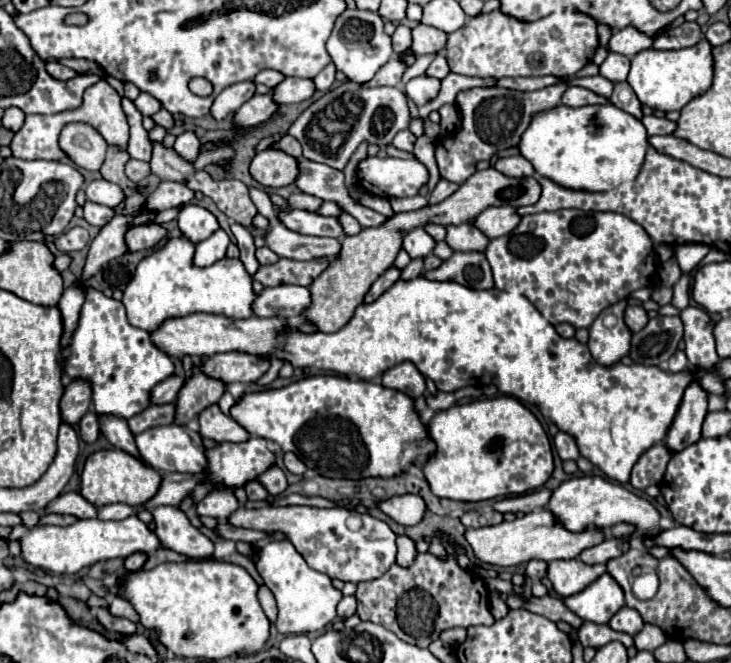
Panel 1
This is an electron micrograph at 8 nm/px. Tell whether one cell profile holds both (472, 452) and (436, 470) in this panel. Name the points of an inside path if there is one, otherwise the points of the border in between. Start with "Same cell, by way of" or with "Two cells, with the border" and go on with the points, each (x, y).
Same cell, by way of (458, 461)

